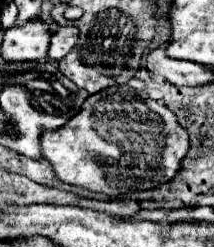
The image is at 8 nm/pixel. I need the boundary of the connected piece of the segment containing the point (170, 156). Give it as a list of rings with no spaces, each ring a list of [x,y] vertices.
[[[104,89],[100,95],[102,97],[88,97],[82,111],[74,115],[70,123],[40,135],[42,157],[52,165],[56,177],[64,183],[100,191],[110,197],[136,189],[154,189],[170,181],[188,151],[188,133],[178,125],[174,113],[144,93],[144,123],[132,121],[126,115],[128,101],[118,89]]]

